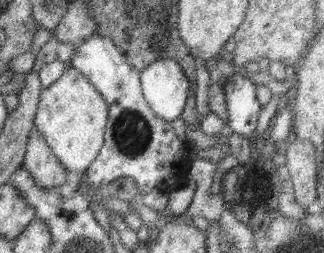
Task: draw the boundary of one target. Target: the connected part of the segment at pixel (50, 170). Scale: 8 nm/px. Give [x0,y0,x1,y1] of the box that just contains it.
[22,124,68,192]

